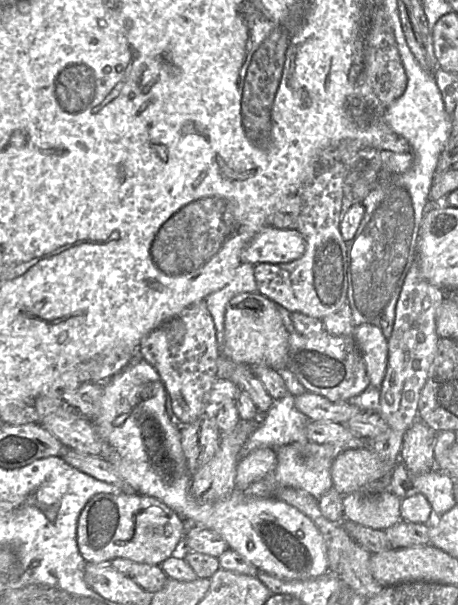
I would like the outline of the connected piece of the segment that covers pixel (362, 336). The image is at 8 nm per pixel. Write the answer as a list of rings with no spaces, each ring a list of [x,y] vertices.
[[[357,325],[352,337],[360,348],[370,379],[370,385],[381,387],[388,364],[388,341],[382,330],[375,325]]]

